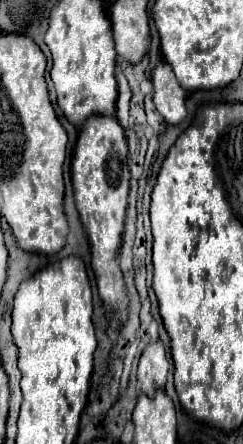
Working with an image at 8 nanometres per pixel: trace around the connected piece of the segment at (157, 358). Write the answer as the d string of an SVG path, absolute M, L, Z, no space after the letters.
M160 340L150 342L138 362L138 388L144 394L154 392L154 388L162 388L168 376L168 358Z

